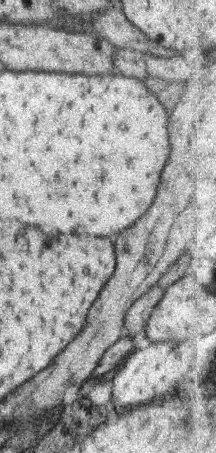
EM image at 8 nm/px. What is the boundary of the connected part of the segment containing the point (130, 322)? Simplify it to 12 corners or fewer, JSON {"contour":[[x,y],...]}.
{"contour":[[155,285],[125,314],[124,334],[137,338],[163,288]]}

